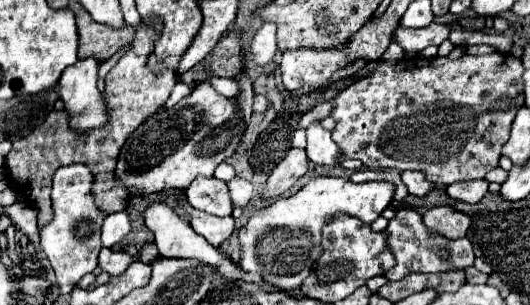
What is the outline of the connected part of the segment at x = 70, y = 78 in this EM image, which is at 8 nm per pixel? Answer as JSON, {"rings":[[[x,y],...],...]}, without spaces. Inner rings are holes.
{"rings":[[[96,58],[80,60],[68,66],[60,76],[60,98],[70,112],[70,126],[78,132],[106,124],[104,98],[96,88],[100,62]]]}

